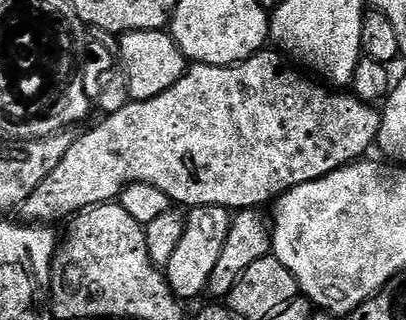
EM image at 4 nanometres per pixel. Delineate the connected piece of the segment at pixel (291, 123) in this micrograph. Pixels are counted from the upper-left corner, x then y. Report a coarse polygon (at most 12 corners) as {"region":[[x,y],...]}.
{"region":[[276,49],[74,137],[20,221],[136,182],[265,208],[364,159],[378,107]]}

